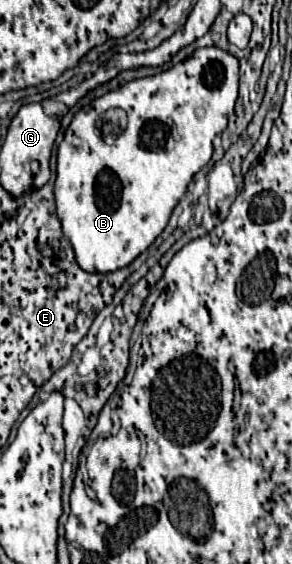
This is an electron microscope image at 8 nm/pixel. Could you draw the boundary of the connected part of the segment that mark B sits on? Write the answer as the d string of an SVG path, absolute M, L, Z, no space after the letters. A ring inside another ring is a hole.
M197 48L187 60L173 68L131 80L117 90L95 98L91 106L79 110L71 120L63 146L57 152L55 202L63 234L69 238L77 264L87 272L115 272L131 264L163 232L169 216L185 194L193 176L211 160L215 134L227 128L227 116L233 112L239 88L239 60L217 48ZM109 108L127 112L127 128L113 144L107 144L97 132L97 118Z

